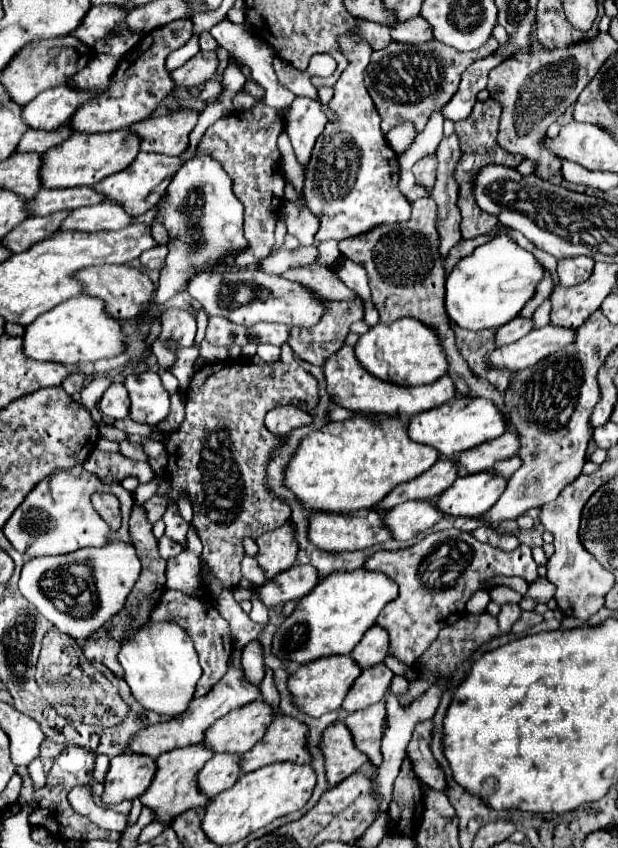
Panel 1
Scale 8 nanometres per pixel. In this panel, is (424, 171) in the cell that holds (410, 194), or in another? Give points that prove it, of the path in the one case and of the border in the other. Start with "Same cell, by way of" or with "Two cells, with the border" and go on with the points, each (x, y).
Two cells, with the border (412, 171), (415, 175), (416, 181), (419, 184), (424, 185), (424, 187), (428, 189), (431, 189)

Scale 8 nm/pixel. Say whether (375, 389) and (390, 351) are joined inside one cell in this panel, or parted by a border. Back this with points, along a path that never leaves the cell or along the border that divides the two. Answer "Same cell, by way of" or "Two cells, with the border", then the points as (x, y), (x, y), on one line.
Two cells, with the border (354, 347), (357, 360), (365, 367), (369, 374), (387, 382), (394, 382), (396, 385), (409, 387), (430, 384), (431, 382), (436, 382), (447, 373)

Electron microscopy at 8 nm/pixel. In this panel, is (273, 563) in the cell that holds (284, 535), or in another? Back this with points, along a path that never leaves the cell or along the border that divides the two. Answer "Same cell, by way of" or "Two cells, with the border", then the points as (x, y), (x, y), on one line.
Same cell, by way of (286, 549)

